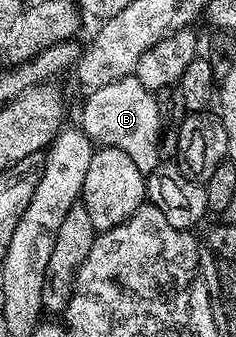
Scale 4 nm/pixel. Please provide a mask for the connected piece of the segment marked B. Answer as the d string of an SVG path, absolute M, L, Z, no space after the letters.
M141 76L116 79L116 83L108 83L108 87L100 87L89 94L90 97L82 105L82 122L80 128L89 141L95 146L116 147L116 151L124 151L140 171L149 174L160 163L159 159L159 119L158 98L155 96Z

